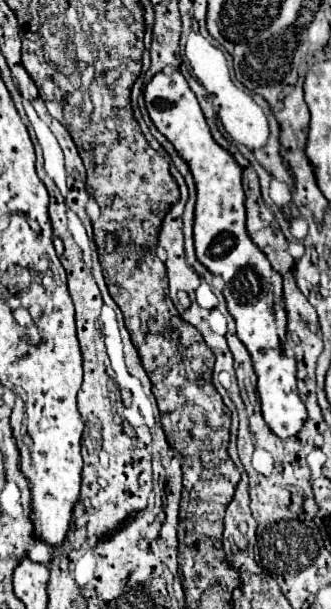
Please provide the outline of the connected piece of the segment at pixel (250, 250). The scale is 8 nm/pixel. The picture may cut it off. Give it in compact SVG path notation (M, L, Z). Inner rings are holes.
M159 71L149 85L145 87L145 105L149 111L151 121L155 127L175 145L177 153L189 163L189 169L195 177L197 185L197 207L195 207L195 251L197 259L213 273L219 275L225 281L225 301L227 309L233 315L237 323L237 337L243 341L243 345L249 349L255 365L255 373L259 377L257 389L259 389L259 399L263 407L263 417L269 429L277 437L291 437L301 431L303 423L307 421L307 409L297 393L297 363L295 357L285 355L285 333L287 333L287 313L285 309L275 309L273 303L283 299L283 279L281 275L269 265L265 253L251 241L247 229L245 229L245 193L241 187L241 167L229 155L213 137L209 131L209 125L205 123L203 111L199 107L199 101L195 93L189 89L185 77L179 71L173 73L163 73Z

